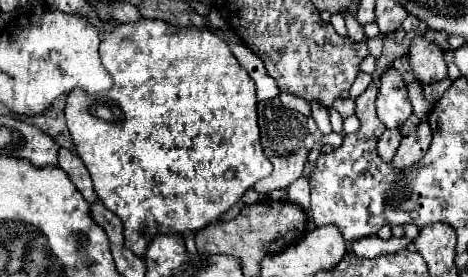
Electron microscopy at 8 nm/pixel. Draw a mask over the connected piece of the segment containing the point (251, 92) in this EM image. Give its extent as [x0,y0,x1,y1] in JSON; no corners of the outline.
[65,18,273,256]

